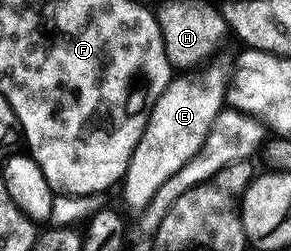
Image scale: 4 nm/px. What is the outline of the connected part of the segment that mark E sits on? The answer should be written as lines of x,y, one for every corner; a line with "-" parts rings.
179,74
172,79
171,84
163,92
161,98
157,100
151,111
149,122
145,126
145,134
141,134
141,142
137,142
137,150
133,150
133,158
129,162
127,172
121,181
123,188
123,200
131,208
146,209
153,197
159,195
161,186
185,166
201,150
213,122
218,118
219,113
225,107
225,96
221,91
221,84
215,80
206,80
199,74

